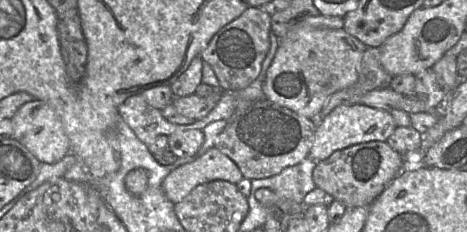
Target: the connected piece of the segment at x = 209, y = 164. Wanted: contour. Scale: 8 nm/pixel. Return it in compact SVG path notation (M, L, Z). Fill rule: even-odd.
M213 146L193 162L168 174L162 182L162 189L165 196L177 204L201 184L215 180L237 184L243 178L238 166Z

